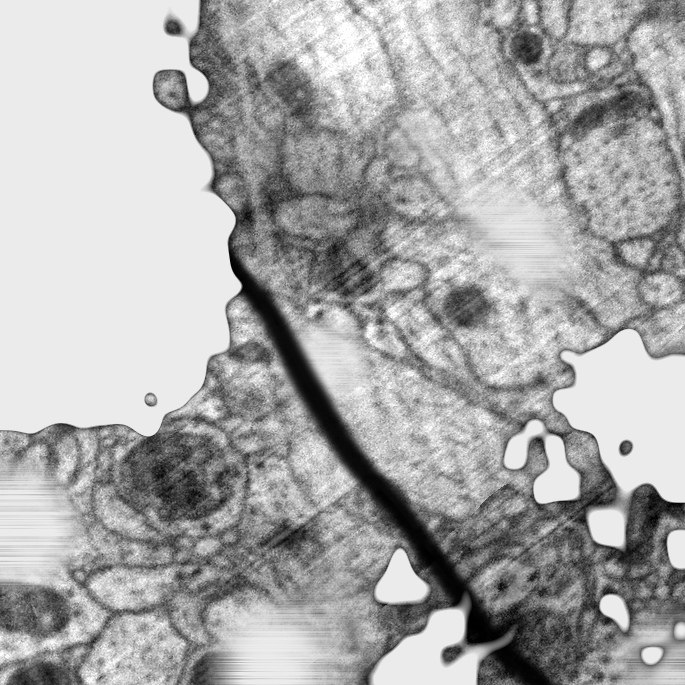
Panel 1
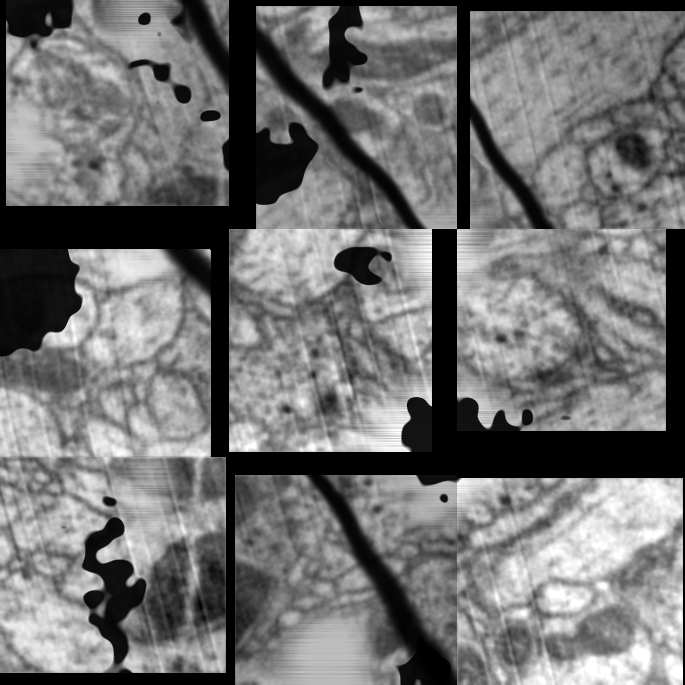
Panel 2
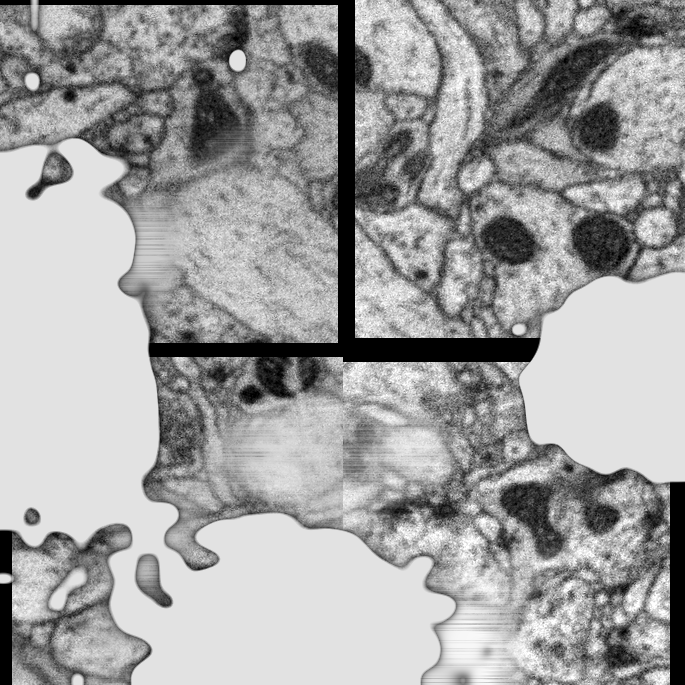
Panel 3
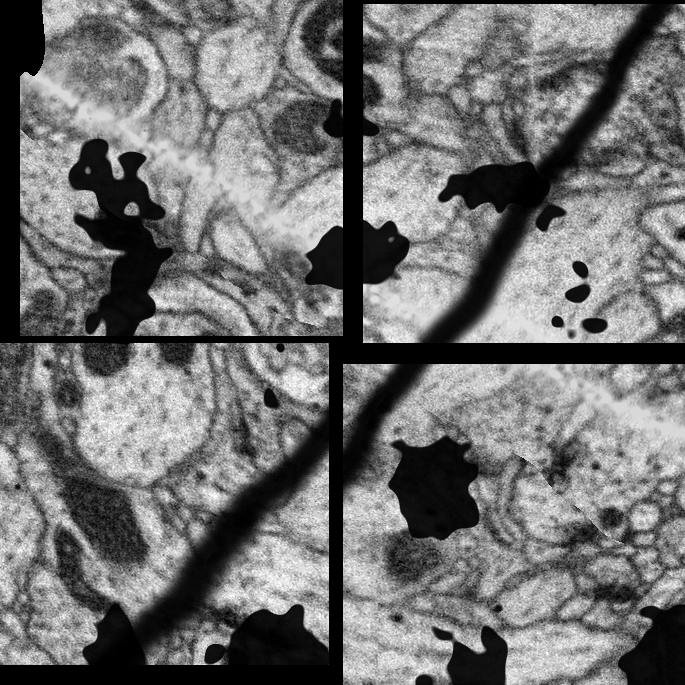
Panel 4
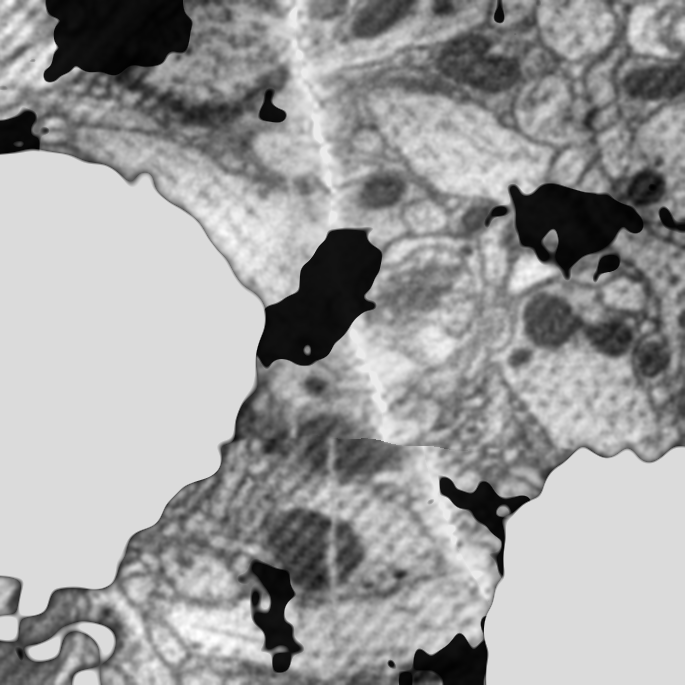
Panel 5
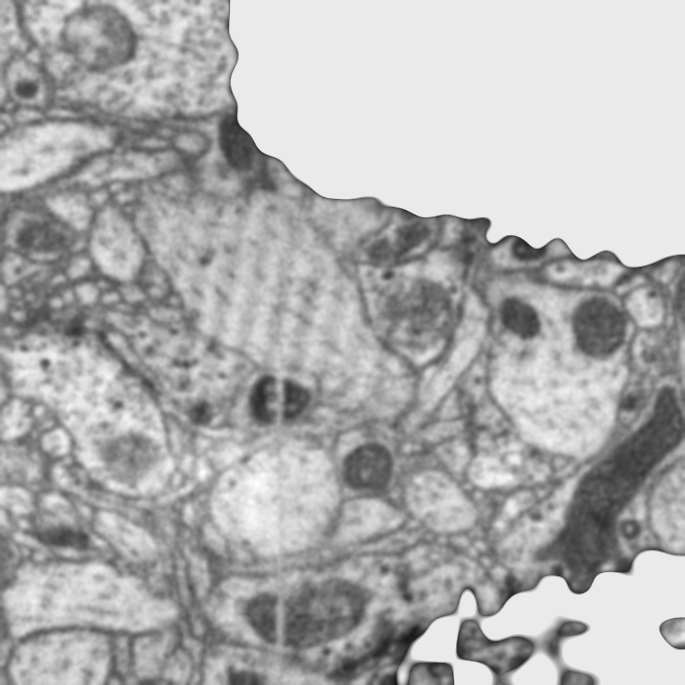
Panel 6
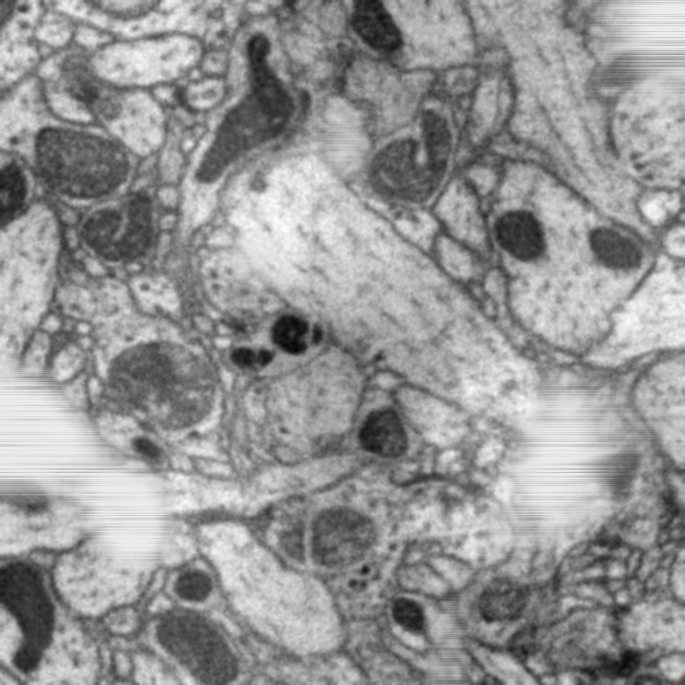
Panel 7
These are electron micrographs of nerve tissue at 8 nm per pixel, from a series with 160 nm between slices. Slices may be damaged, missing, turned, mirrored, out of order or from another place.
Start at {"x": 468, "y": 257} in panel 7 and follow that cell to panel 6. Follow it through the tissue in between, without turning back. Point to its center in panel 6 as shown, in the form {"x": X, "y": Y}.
{"x": 465, "y": 348}

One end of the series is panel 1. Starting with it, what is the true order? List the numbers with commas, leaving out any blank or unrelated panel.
1, 7, 3, 6, 4, 5, 2

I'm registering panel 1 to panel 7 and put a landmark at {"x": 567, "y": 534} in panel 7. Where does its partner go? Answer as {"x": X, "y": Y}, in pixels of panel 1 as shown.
{"x": 594, "y": 569}

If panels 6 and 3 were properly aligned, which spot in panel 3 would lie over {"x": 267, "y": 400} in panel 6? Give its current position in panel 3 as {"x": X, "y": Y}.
{"x": 282, "y": 367}

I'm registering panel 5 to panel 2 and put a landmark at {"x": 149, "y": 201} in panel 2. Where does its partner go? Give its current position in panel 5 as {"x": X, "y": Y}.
{"x": 365, "y": 428}

